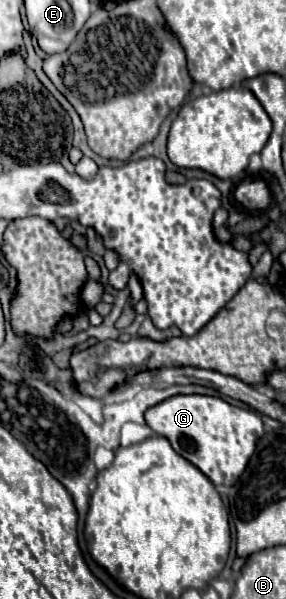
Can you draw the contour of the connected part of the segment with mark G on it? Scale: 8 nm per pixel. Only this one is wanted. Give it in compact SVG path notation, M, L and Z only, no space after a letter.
M178 395L146 411L148 427L170 441L172 449L196 465L214 485L230 487L244 473L264 425L260 415L208 395Z

